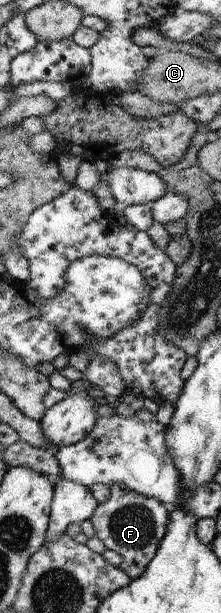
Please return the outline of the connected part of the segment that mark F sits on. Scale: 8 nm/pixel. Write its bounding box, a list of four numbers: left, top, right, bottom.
[90,484,170,580]

